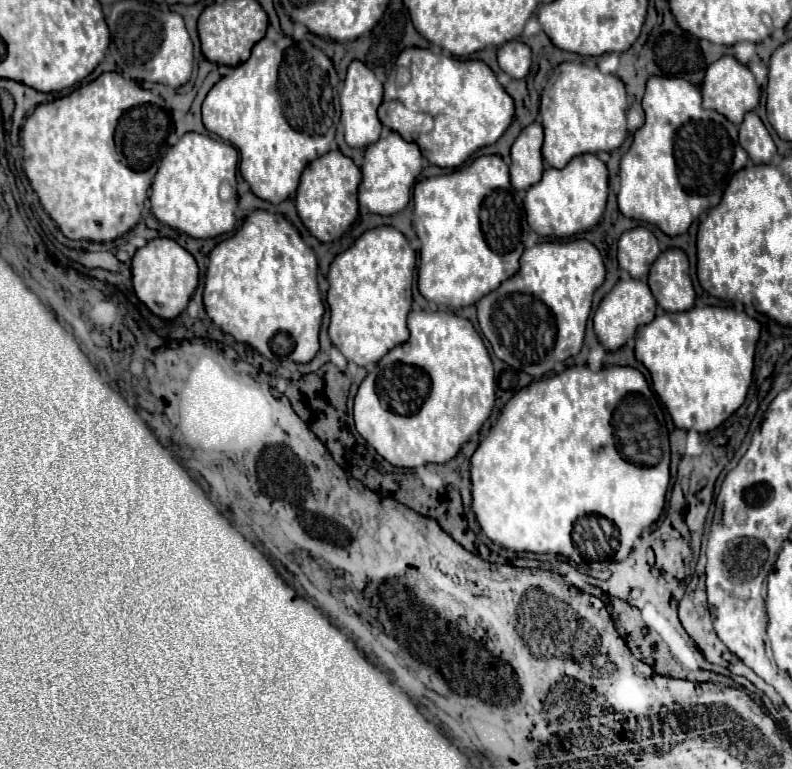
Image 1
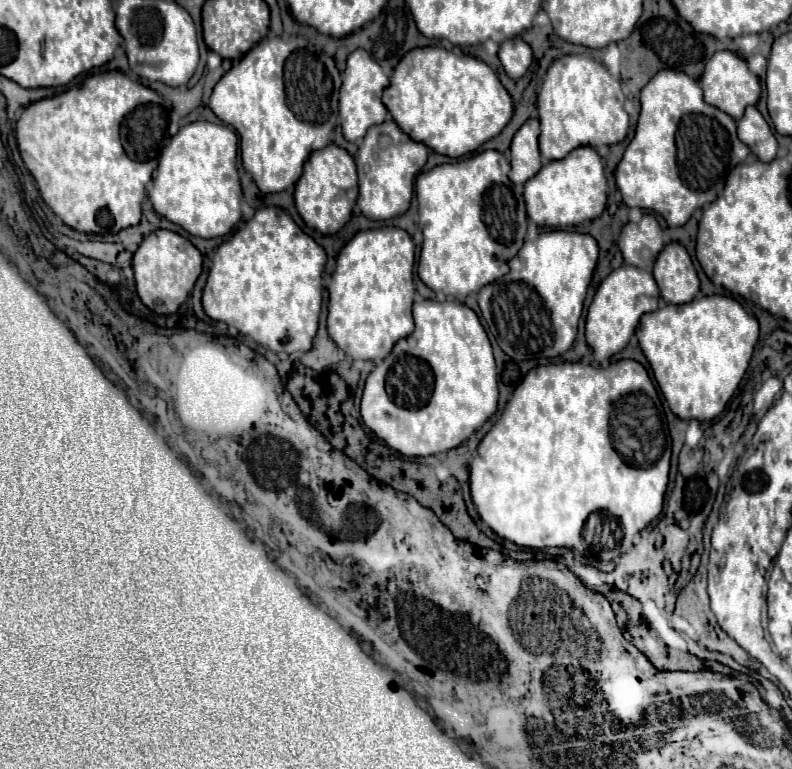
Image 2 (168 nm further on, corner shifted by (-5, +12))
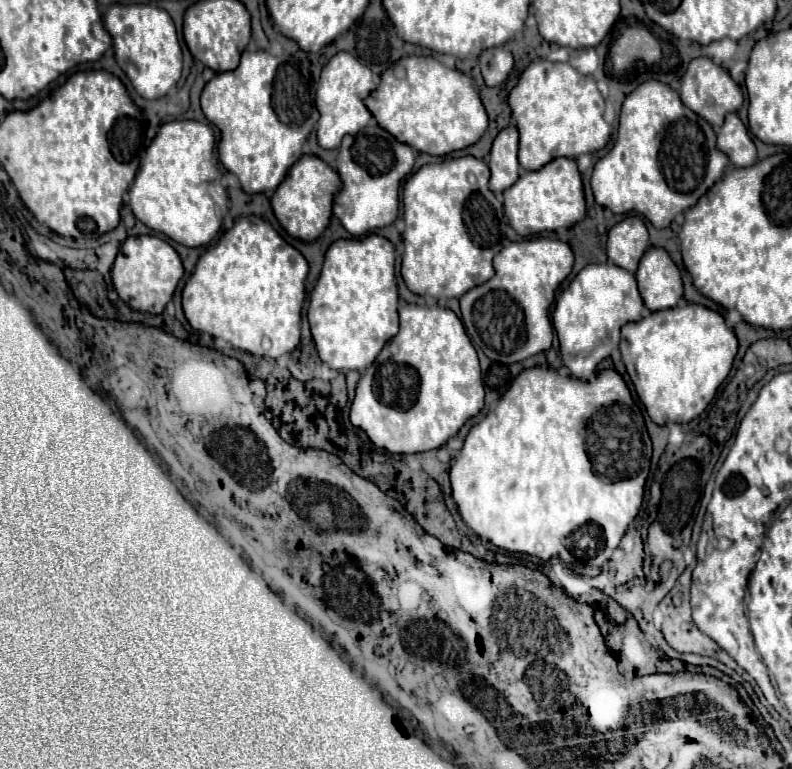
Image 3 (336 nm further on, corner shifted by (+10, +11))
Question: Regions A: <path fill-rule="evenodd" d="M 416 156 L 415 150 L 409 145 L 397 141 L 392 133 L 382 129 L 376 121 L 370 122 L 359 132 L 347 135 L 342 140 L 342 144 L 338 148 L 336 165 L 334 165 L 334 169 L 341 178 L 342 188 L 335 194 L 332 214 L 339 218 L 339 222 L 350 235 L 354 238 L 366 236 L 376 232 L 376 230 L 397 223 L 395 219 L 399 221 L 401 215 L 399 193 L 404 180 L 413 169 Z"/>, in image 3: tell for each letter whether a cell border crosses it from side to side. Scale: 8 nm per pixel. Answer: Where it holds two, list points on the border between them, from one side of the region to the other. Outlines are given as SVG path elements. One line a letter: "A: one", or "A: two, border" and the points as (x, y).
A: one

